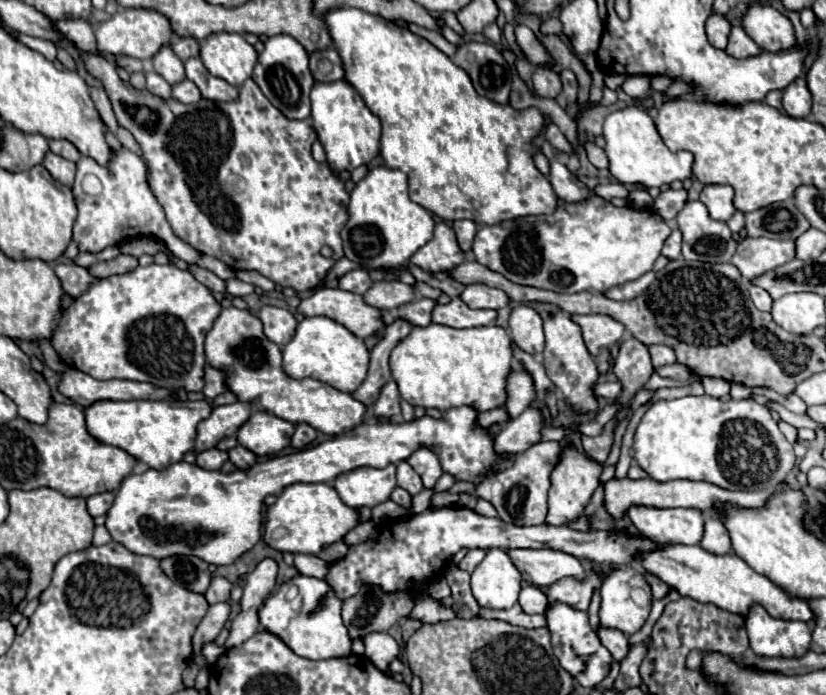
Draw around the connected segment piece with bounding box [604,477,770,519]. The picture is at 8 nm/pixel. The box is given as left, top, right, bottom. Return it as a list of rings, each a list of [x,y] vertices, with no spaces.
[[[646,477],[642,481],[630,481],[630,479],[622,479],[616,481],[612,479],[610,483],[606,483],[604,487],[604,505],[608,509],[608,513],[614,519],[620,519],[630,505],[650,505],[650,507],[660,507],[660,509],[668,509],[668,507],[694,507],[700,509],[702,513],[714,515],[714,503],[716,501],[728,501],[732,505],[738,507],[758,507],[766,503],[766,497],[770,493],[768,491],[726,491],[726,489],[718,489],[716,485],[704,483],[704,481],[654,481],[652,477]]]

